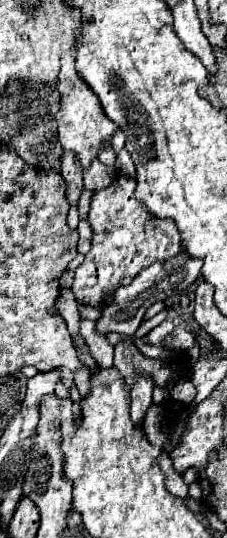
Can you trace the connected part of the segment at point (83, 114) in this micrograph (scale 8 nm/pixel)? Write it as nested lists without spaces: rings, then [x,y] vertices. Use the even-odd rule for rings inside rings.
[[[74,49],[62,55],[60,65],[62,65],[62,69],[60,69],[60,75],[58,75],[58,89],[60,89],[60,95],[62,95],[62,101],[60,101],[60,111],[56,113],[58,139],[60,139],[64,149],[72,149],[72,151],[78,153],[80,163],[86,169],[98,157],[98,149],[104,143],[110,143],[110,139],[116,131],[116,125],[102,111],[98,95],[78,75],[78,71],[76,71],[76,51]]]

